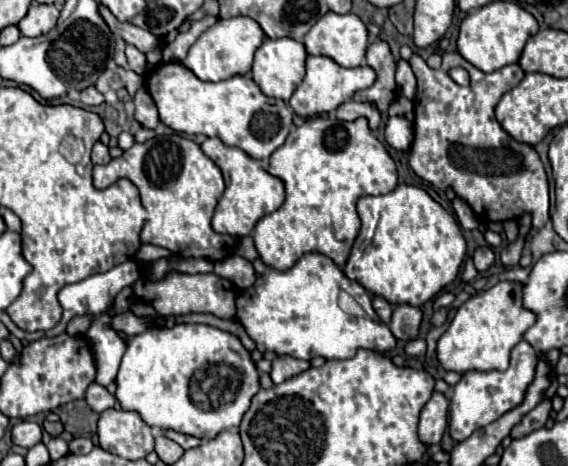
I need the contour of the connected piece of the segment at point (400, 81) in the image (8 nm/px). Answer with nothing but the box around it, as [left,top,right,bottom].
[397,59,417,101]

